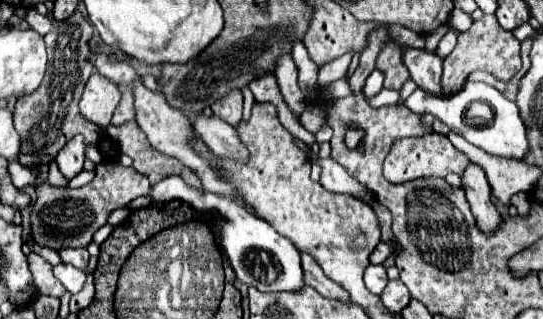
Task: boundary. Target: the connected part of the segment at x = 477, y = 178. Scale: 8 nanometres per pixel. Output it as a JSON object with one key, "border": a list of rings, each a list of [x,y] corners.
{"border":[[[470,165],[464,175],[462,175],[462,183],[464,183],[464,191],[466,191],[466,199],[470,203],[472,215],[476,219],[478,229],[490,237],[498,231],[502,217],[496,211],[494,203],[492,203],[492,195],[490,195],[490,185],[486,181],[486,175],[482,171],[482,167],[478,165]]]}

